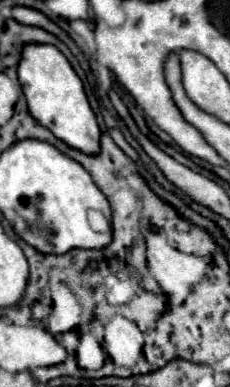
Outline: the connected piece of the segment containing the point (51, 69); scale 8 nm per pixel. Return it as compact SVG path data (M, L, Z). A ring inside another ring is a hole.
M26 44L18 64L18 78L34 120L46 126L56 138L84 154L100 150L100 128L88 104L82 80L66 60L66 56L52 44Z

